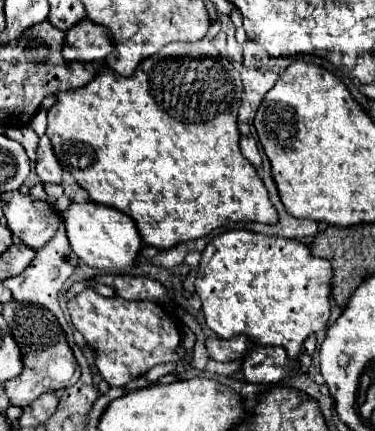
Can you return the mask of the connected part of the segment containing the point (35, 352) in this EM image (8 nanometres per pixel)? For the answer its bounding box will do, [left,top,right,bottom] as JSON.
[1,300,81,408]

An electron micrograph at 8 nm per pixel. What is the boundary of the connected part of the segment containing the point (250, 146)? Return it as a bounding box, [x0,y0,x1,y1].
[239,134,261,170]

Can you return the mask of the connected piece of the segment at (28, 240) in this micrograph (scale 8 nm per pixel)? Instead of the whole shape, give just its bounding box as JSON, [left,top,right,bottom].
[1,190,61,250]

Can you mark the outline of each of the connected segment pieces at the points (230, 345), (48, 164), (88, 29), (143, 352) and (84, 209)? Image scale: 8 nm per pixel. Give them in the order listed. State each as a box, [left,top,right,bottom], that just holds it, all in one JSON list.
[[205,336,251,362],[35,136,63,184],[63,20,113,64],[69,288,181,388],[61,200,143,272]]

